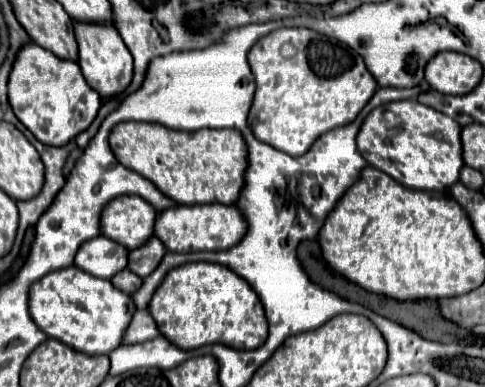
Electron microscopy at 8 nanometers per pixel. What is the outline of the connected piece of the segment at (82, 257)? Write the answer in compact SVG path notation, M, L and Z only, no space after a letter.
M98 236L80 246L74 264L92 276L110 280L128 266L128 250L106 236Z

